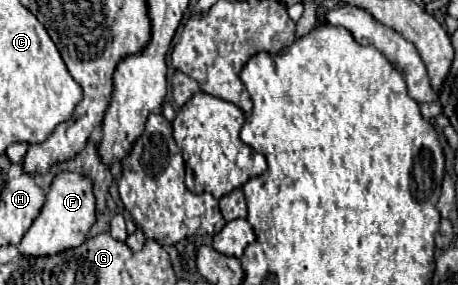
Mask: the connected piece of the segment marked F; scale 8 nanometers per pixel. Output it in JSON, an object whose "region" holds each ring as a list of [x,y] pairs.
{"region":[[[59,172],[47,192],[41,214],[19,242],[23,256],[49,256],[67,248],[75,248],[85,242],[91,226],[97,220],[97,206],[93,194],[93,180],[85,172]]]}

